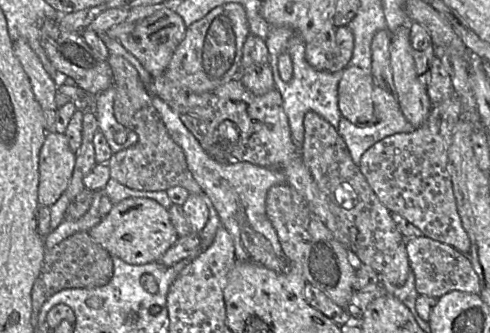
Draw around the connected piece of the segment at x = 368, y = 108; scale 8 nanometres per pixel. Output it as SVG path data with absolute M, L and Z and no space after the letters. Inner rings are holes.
M348 65L343 70L338 87L338 107L342 116L352 124L364 127L373 123L375 115L372 92L375 84L372 75L360 67Z

